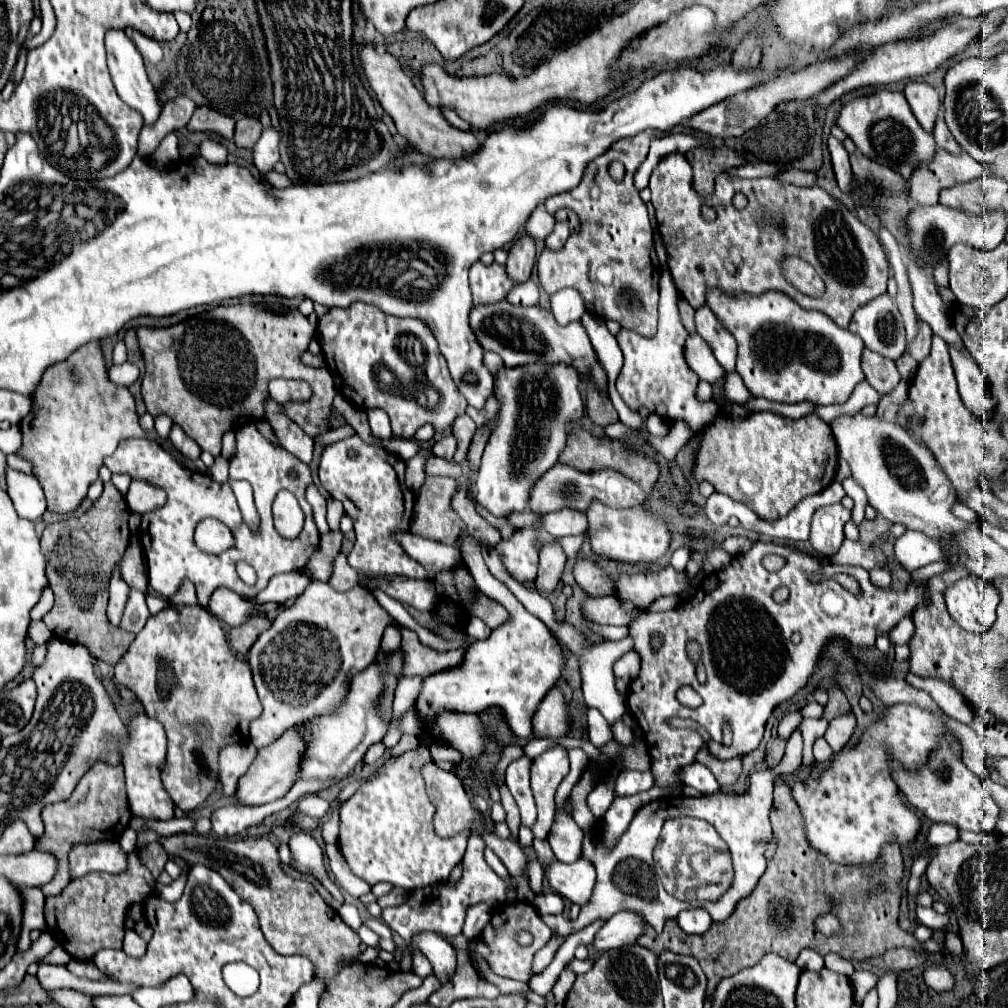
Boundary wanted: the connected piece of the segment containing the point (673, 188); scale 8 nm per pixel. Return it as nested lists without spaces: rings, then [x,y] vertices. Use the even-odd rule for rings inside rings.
[[[671,153],[659,161],[659,165],[651,173],[651,203],[655,207],[659,233],[665,241],[667,255],[669,255],[669,271],[675,279],[675,285],[681,295],[697,309],[705,303],[705,289],[707,287],[721,287],[727,293],[733,291],[745,291],[745,293],[763,293],[763,291],[781,291],[795,299],[803,309],[815,309],[831,317],[839,327],[847,327],[855,309],[865,305],[867,301],[875,299],[877,295],[885,293],[887,289],[887,277],[889,277],[889,263],[883,253],[883,247],[875,233],[863,225],[853,211],[839,205],[825,189],[819,185],[813,187],[797,187],[783,183],[773,177],[763,179],[739,179],[729,177],[727,171],[721,171],[715,177],[715,193],[709,197],[699,197],[693,189],[693,167],[687,161],[683,153]],[[737,191],[743,191],[749,199],[745,209],[735,209],[731,199]],[[701,203],[711,205],[717,211],[717,219],[713,223],[707,223],[701,219]],[[785,255],[799,255],[805,261],[809,261],[815,271],[821,275],[821,279],[827,285],[827,291],[823,297],[807,297],[799,293],[795,287],[791,287],[779,267],[777,261]]]

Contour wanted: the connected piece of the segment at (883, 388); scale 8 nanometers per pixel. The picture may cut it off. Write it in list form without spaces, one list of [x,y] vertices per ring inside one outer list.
[[[867,348],[863,350],[861,356],[861,367],[865,374],[865,380],[873,388],[879,389],[879,393],[883,396],[892,391],[901,380],[893,360]]]

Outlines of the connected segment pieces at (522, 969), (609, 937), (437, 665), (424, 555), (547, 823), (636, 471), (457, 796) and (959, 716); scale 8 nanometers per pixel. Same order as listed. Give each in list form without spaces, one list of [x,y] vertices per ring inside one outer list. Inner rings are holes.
[[[517,901],[511,905],[497,907],[493,911],[491,921],[481,931],[481,937],[491,947],[491,955],[487,957],[487,961],[497,975],[527,983],[533,973],[533,955],[553,939],[553,931],[539,919],[539,913],[535,907],[529,907],[529,903]],[[523,931],[533,937],[533,943],[529,943],[529,945],[519,943],[519,935]]]
[[[619,911],[615,913],[595,935],[595,949],[609,951],[625,945],[633,945],[645,933],[647,921],[635,911]]]
[[[409,629],[401,631],[403,635],[403,649],[405,649],[405,667],[403,673],[407,677],[411,675],[431,675],[445,667],[457,665],[463,651],[435,651],[431,647],[425,647],[419,643],[417,635]]]
[[[411,533],[399,535],[399,543],[413,559],[417,559],[427,569],[431,569],[429,579],[433,579],[441,569],[455,567],[455,563],[461,561],[459,549],[455,549],[453,545],[443,545],[431,539],[423,539],[419,535],[411,535]]]
[[[563,747],[547,749],[533,761],[531,789],[537,803],[537,821],[531,827],[537,839],[547,839],[555,817],[555,791],[569,773],[569,757]]]
[[[575,427],[571,433],[569,433],[569,439],[567,439],[567,447],[565,451],[561,453],[561,463],[565,465],[571,465],[579,471],[601,471],[601,469],[615,469],[623,475],[627,475],[631,481],[637,481],[641,485],[643,491],[651,491],[653,483],[657,481],[659,477],[659,469],[655,465],[653,459],[641,455],[641,453],[631,453],[627,449],[623,449],[619,443],[607,439],[607,437],[593,437],[589,435],[585,429],[579,429]]]
[[[431,761],[421,767],[421,775],[429,797],[437,805],[435,831],[441,837],[455,835],[465,827],[481,829],[481,815],[471,805],[469,795],[453,771],[443,771]]]
[[[907,673],[905,679],[909,685],[925,689],[949,717],[955,717],[957,721],[967,725],[973,723],[973,717],[975,717],[973,707],[969,707],[969,703],[953,687],[949,687],[949,683],[943,683],[939,679],[921,679],[913,673]]]

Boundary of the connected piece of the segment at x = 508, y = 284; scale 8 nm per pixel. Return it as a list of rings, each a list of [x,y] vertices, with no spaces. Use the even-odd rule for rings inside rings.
[[[477,261],[471,267],[469,281],[471,281],[471,291],[473,291],[473,303],[501,301],[517,285],[513,279],[509,279],[505,265],[493,263],[485,267],[481,261]]]

